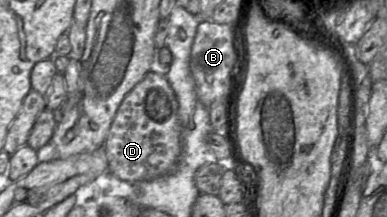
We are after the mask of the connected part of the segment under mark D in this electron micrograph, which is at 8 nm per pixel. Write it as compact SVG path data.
M148 72L123 99L104 143L108 172L137 184L171 174L180 159L181 121L175 92L165 75Z

